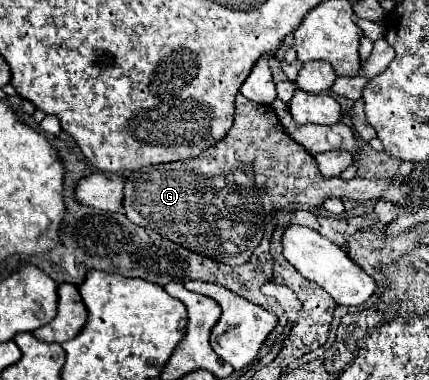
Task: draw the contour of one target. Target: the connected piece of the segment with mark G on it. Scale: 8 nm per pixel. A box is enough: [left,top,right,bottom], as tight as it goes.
[122,93,412,267]

